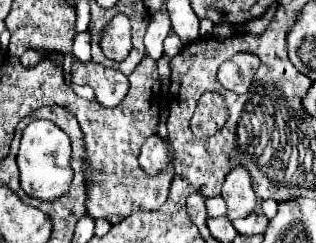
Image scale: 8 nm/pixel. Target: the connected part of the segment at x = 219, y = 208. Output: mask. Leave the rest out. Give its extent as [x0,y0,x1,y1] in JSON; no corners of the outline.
[205,196,227,216]

